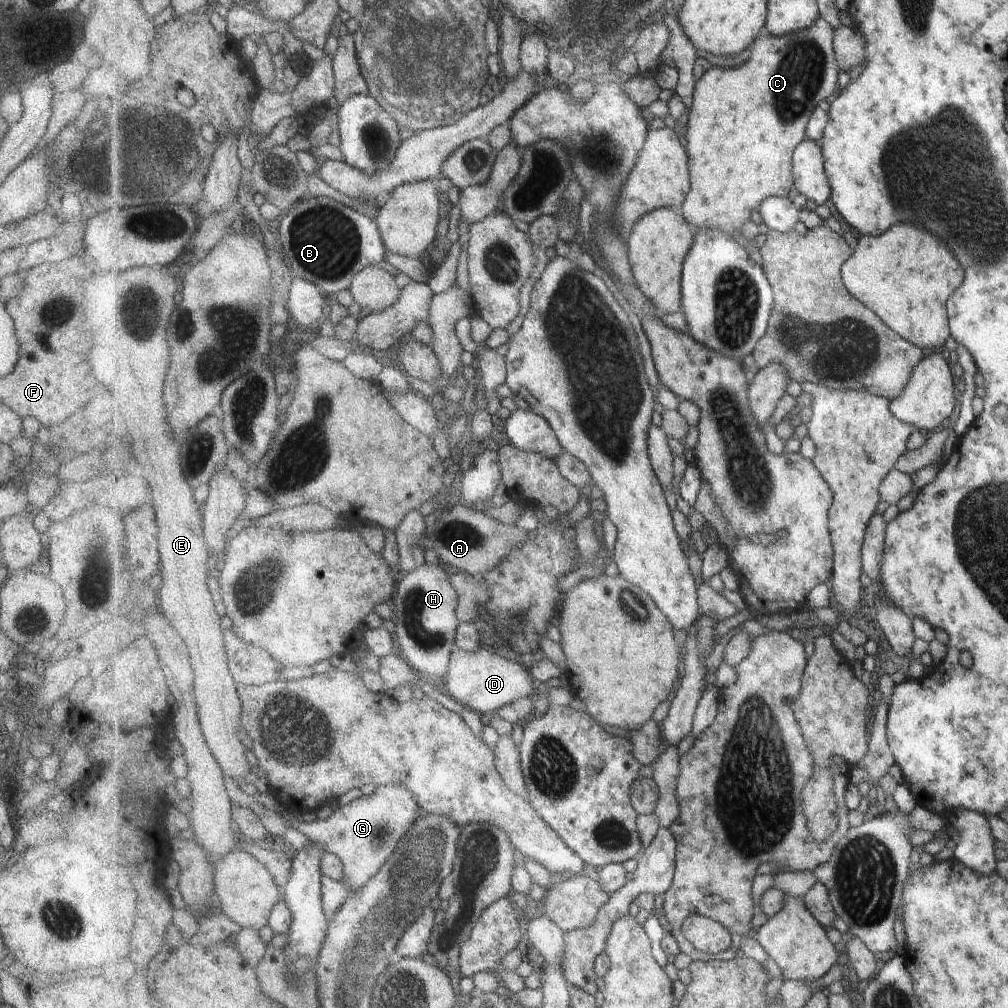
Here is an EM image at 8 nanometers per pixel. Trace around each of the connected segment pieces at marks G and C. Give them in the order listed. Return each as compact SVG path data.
M385 785L382 787L376 787L375 791L370 795L363 795L342 807L336 807L333 814L328 819L322 820L321 818L317 817L314 821L308 823L302 821L301 818L299 818L299 814L291 814L289 810L281 813L286 814L286 817L292 822L292 826L295 826L295 828L297 828L297 833L307 835L313 843L318 843L324 851L336 853L340 856L343 862L345 862L344 878L342 880L344 880L344 882L348 885L348 896L349 898L351 898L354 897L358 893L358 891L363 890L369 884L369 881L382 869L382 866L385 866L385 863L389 862L389 857L396 851L396 848L398 847L398 844L401 842L401 840L403 840L405 836L409 834L409 832L412 830L412 826L418 821L418 819L423 818L423 816L419 815L419 807L421 806L419 806L417 798L415 798L415 795L411 792L411 790L406 789L405 785Z
M819 17L811 28L803 29L786 35L771 35L758 38L751 46L753 56L739 68L724 69L721 67L708 67L704 74L700 74L694 92L693 108L688 113L686 126L686 150L689 157L690 177L692 178L692 189L688 192L687 198L681 206L683 216L696 226L696 229L711 227L720 231L727 231L733 238L736 238L743 226L751 220L751 216L758 212L761 205L769 197L781 197L787 199L791 197L795 189L796 178L793 172L792 158L794 150L808 136L808 122L812 120L813 113L820 102L832 100L839 91L840 66L839 58L836 55L835 30L823 17Z

